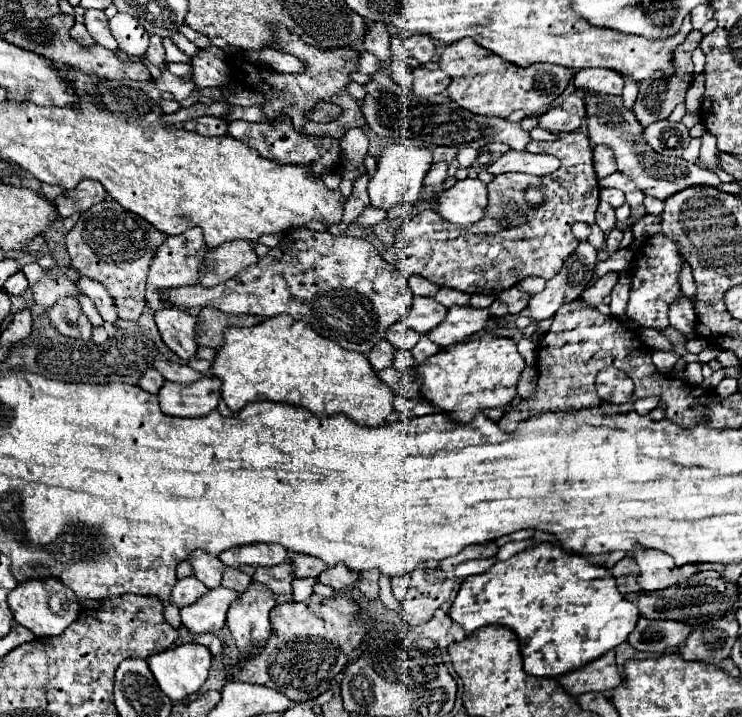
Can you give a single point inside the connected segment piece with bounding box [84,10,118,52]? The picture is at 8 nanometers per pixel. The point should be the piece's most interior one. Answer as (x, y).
(96, 22)

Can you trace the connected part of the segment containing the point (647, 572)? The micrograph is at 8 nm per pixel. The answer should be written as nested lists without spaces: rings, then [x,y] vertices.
[[[636,548],[636,552],[630,552],[634,562],[638,564],[640,572],[638,572],[638,584],[642,590],[652,592],[652,590],[660,590],[660,588],[668,588],[672,584],[678,584],[682,580],[686,580],[688,576],[692,576],[696,570],[696,564],[684,564],[680,568],[672,566],[672,568],[664,568],[662,564],[662,554],[652,550],[652,552],[644,552],[644,548]]]

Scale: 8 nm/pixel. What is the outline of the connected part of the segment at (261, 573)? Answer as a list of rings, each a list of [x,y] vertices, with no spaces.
[[[284,562],[278,566],[256,568],[256,574],[252,576],[252,580],[264,584],[274,594],[290,594],[294,572],[292,572],[292,566],[288,562]]]

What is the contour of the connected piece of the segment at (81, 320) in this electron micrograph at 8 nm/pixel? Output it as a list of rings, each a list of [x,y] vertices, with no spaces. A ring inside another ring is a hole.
[[[76,298],[60,300],[56,306],[50,308],[48,314],[60,334],[68,338],[80,338],[80,340],[92,338],[92,322],[86,318]]]

